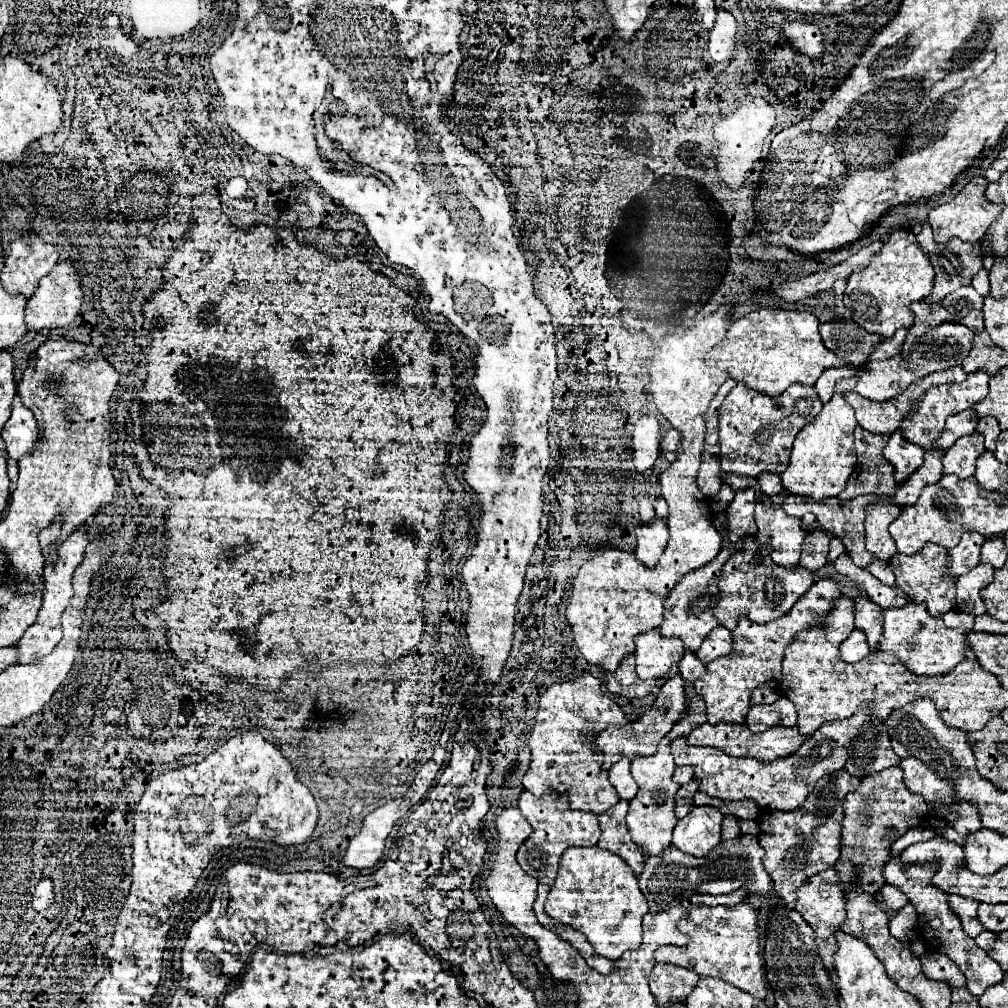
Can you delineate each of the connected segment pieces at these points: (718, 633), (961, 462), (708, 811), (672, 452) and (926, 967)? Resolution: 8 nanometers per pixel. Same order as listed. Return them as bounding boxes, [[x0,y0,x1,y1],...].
[[695,627,733,663],[943,433,985,479],[671,807,725,857],[661,429,683,461],[921,952,965,987]]

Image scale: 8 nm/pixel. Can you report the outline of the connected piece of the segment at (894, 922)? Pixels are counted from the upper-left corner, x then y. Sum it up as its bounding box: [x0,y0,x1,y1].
[891,903,919,941]

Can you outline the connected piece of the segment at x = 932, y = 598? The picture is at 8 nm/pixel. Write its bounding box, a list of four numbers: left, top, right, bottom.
[889,543,955,617]

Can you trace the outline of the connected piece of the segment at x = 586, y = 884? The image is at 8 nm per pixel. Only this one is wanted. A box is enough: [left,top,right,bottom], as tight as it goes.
[545,847,649,959]

